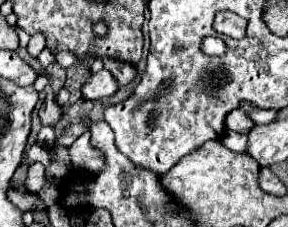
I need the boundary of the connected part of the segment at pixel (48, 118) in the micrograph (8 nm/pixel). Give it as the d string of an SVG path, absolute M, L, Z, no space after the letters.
M48 94L38 110L38 116L42 120L42 126L54 126L62 118L60 106L54 102L54 94Z

